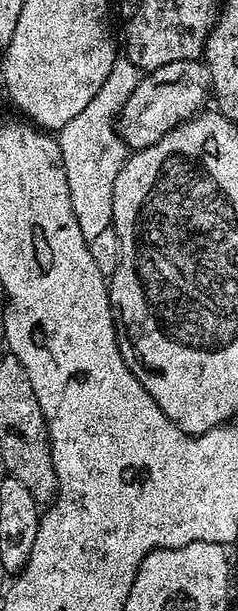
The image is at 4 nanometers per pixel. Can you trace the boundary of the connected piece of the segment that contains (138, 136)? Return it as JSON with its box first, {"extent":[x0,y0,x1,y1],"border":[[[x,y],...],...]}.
{"extent":[116,60,210,151],"border":[[[201,60],[164,63],[164,67],[149,70],[118,112],[116,128],[120,139],[130,151],[152,147],[152,143],[162,139],[168,131],[203,112],[210,92],[210,76]]]}

